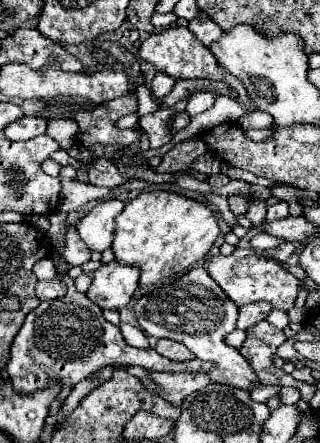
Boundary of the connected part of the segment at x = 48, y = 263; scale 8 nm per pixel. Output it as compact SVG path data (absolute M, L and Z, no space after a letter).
M47 257L47 259L41 259L35 263L33 273L37 275L37 279L53 279L57 275L57 269L55 269L51 257Z

